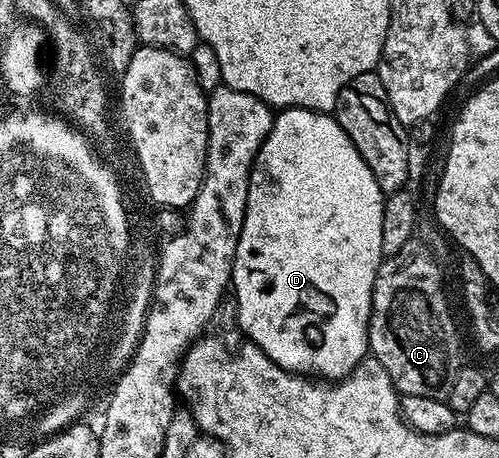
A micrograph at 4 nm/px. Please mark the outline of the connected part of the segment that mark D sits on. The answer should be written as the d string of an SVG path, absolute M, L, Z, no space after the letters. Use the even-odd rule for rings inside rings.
M283 108L275 114L275 123L271 126L267 139L261 144L261 148L255 157L255 163L251 169L249 176L249 196L245 204L245 224L241 228L241 236L237 240L237 252L235 259L231 261L231 286L233 287L233 301L237 311L237 325L244 335L247 334L250 341L257 348L261 348L261 352L265 352L265 356L269 356L269 360L273 360L282 370L289 370L292 374L302 374L304 376L314 376L319 380L338 380L349 376L357 368L357 364L368 357L369 347L367 345L367 329L369 328L369 320L371 319L371 297L373 296L373 284L375 283L375 273L379 271L379 263L383 261L384 254L381 248L381 228L382 228L382 212L385 195L383 190L377 184L377 180L373 180L373 172L369 172L369 164L365 164L365 160L361 160L361 152L357 152L357 148L353 144L353 140L349 140L349 136L341 128L341 124L330 113L321 110L302 110L301 108Z

